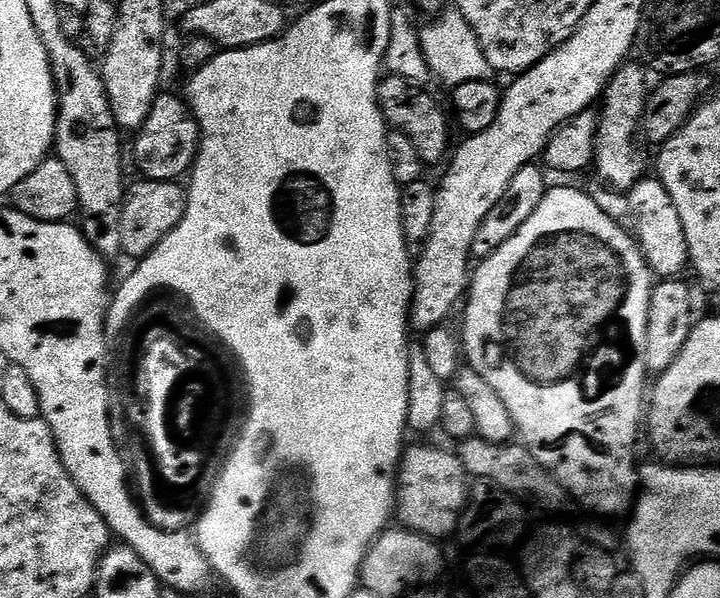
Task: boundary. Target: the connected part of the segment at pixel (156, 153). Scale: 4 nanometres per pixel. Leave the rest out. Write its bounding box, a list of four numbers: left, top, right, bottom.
[132,95,200,181]

